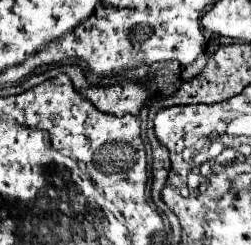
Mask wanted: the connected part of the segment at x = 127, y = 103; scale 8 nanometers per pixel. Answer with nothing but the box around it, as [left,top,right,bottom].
[43,65,149,115]

